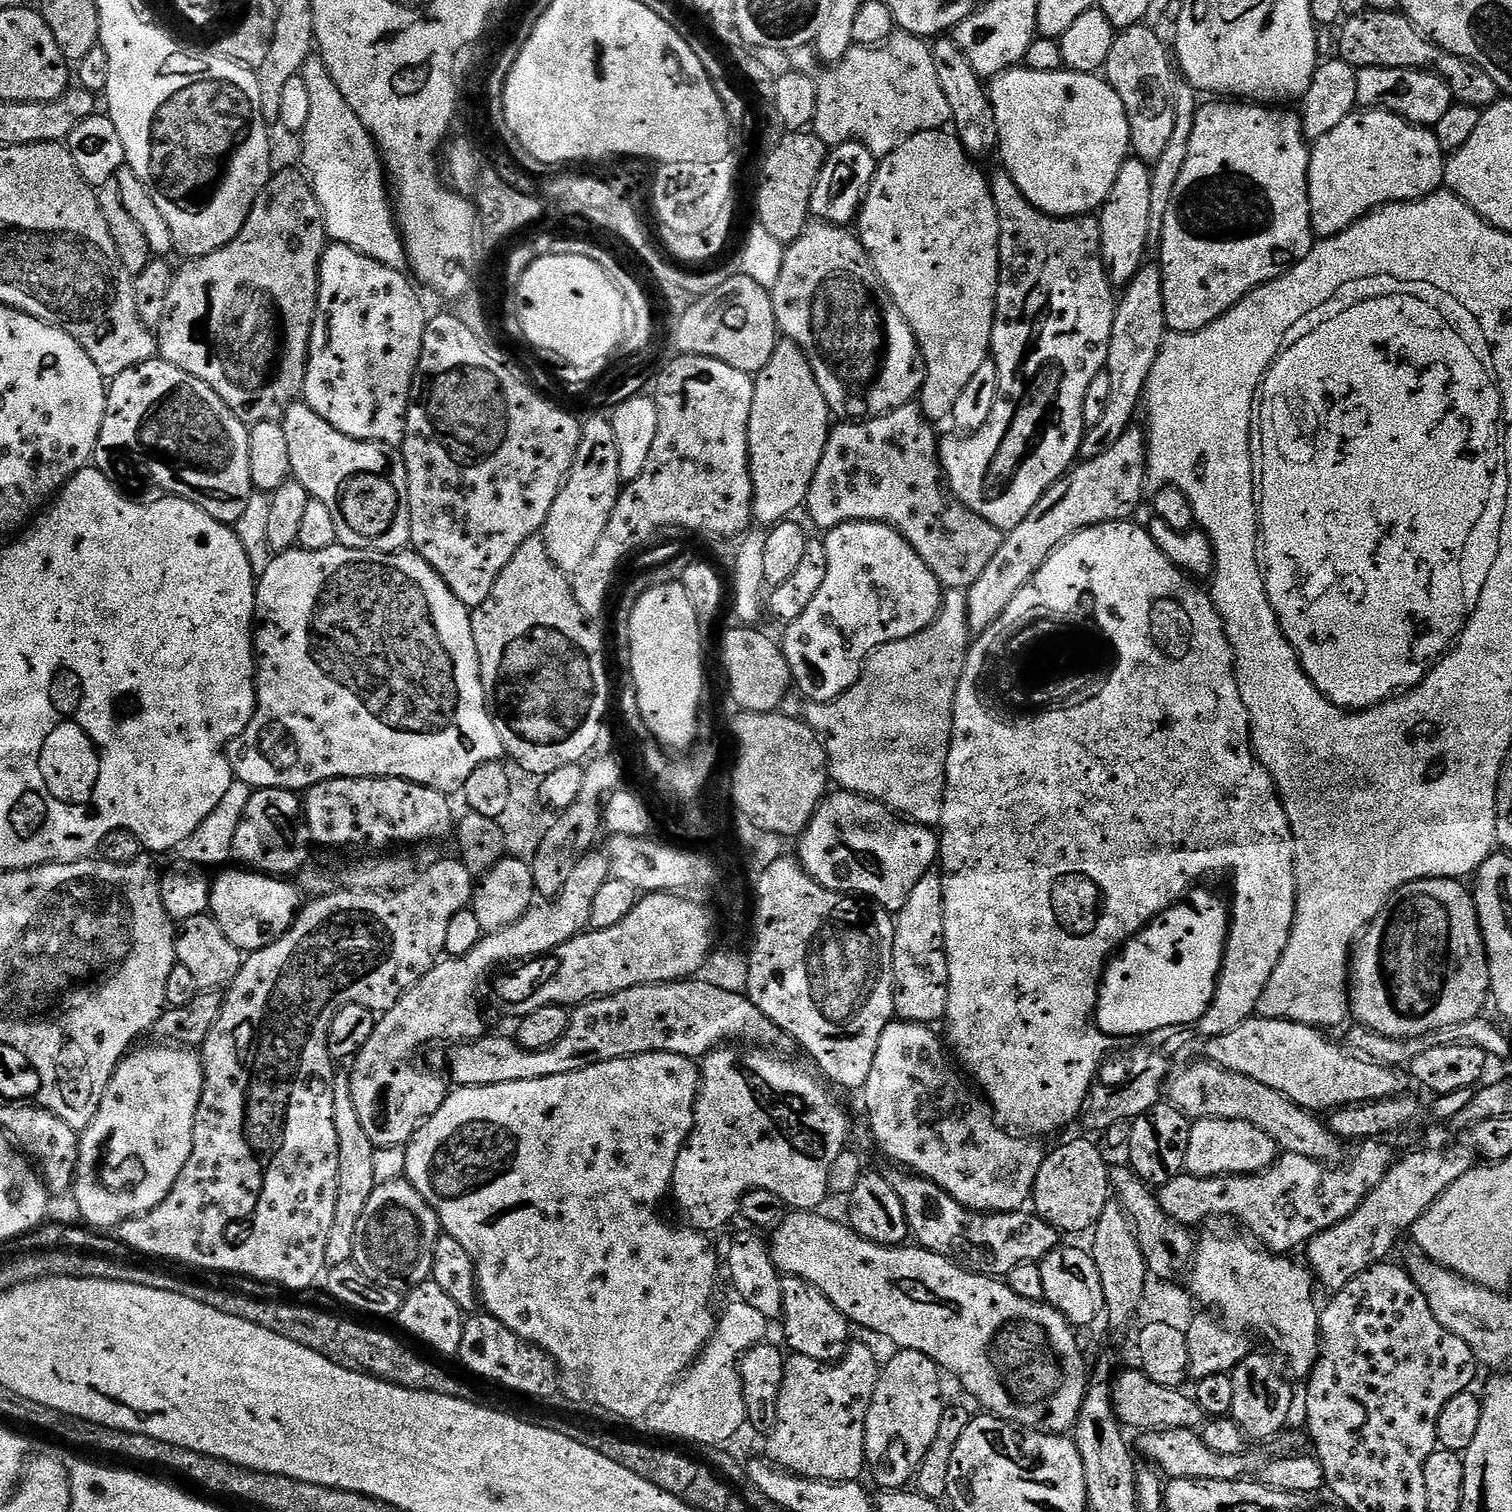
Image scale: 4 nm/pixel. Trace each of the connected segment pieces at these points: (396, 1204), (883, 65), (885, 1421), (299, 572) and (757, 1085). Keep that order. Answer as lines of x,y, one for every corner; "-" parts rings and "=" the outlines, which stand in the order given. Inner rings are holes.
407,1178
377,1184
374,1194
370,1194
370,1202
366,1202
366,1210
362,1210
358,1218
351,1262
334,1264
327,1269
329,1294
356,1312
395,1317
405,1298
405,1293
396,1288
407,1289
425,1283
431,1277
434,1250
441,1235
440,1215
418,1190
414,1190
-
364,1276
369,1276
376,1284
364,1280
=
896,32
879,46
853,46
837,65
825,68
816,85
812,132
825,147
862,144
872,156
880,160
920,132
939,131
947,127
951,118
952,111
939,85
938,74
935,73
931,47
921,37
=
899,1349
894,1352
894,1356
881,1367
880,1377
876,1383
876,1389
872,1395
872,1401
868,1407
868,1413
866,1414
866,1430
864,1431
864,1463
866,1465
867,1475
872,1475
872,1480
877,1485
875,1486
880,1490
887,1490
889,1488
903,1489
905,1486
913,1483
914,1477
919,1473
922,1462
926,1458
926,1450
930,1450
931,1444
934,1442
935,1436
938,1434
938,1425
942,1422
942,1414
946,1407
946,1399
944,1400
944,1392
940,1389
940,1376
941,1371
937,1364
929,1358
928,1355
922,1354
921,1351
910,1351
908,1349
=
337,542
326,550
306,550
297,546
273,555
270,566
266,566
266,574
256,582
254,651
257,659
256,709
246,730
228,743
226,749
233,777
254,790
285,788
300,794
327,780
374,776
386,780
409,780
445,794
460,794
466,786
466,778
470,778
474,770
505,759
504,743
502,738
498,738
498,730
484,697
470,609
454,598
444,579
415,551
371,552
347,548
=
721,1046
717,1048
715,1052
709,1052
707,1056
703,1057
702,1067
700,1068
700,1094
696,1098
696,1125
693,1126
692,1133
690,1133
688,1140
684,1144
684,1149
681,1150
681,1152
678,1154
678,1162
674,1166
672,1186
670,1189
671,1199
676,1199
677,1206
680,1207
682,1211
684,1211
684,1216
686,1219
688,1219
685,1221
687,1221
687,1223
691,1225
691,1227
697,1228
699,1232
703,1232
705,1234
713,1234
712,1232
718,1231
719,1228
726,1227
732,1219
737,1219
738,1213
740,1211
740,1200
748,1192
769,1191
770,1194
776,1195
779,1200
783,1201
783,1203
792,1210
816,1210
821,1207
819,1204
822,1203
824,1199
829,1199
830,1193
828,1191
828,1179
830,1178
830,1166
834,1166
834,1158
838,1158
838,1154
842,1154
846,1151
847,1144
844,1143
846,1143
848,1140
848,1116
846,1113
844,1113
843,1106
840,1105
839,1102
836,1101
835,1098
827,1092
827,1090
829,1091
829,1089
826,1087
825,1081
821,1079
819,1075
816,1075
817,1077
811,1076
811,1074
808,1073
802,1065
795,1064
794,1061
788,1059
792,1058
785,1058
783,1055
773,1054
771,1051
765,1050
759,1046

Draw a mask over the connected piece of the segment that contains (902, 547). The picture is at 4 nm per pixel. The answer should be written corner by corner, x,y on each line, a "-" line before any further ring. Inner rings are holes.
873,520
846,522
827,529
822,539
826,546
826,578
814,602
806,606
806,614
785,627
788,629
782,639
784,657
788,659
795,687
800,687
801,694
812,704
829,704
831,700
845,696
858,682
868,659
877,650
890,642
926,631
936,621
942,603
942,586
938,578
934,578
930,566
918,558
906,538
889,524

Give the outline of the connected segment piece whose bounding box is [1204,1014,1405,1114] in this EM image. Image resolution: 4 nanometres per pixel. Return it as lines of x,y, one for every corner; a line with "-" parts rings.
1256,1014
1251,1018
1244,1020
1238,1026
1234,1026
1234,1030
1230,1030
1226,1034
1218,1034
1217,1036
1207,1037
1204,1052
1211,1063
1216,1064
1219,1068
1225,1068
1228,1072
1234,1074
1242,1074
1246,1078
1254,1078
1254,1082
1262,1082
1262,1086
1270,1086
1270,1090
1278,1090
1278,1094
1282,1094
1291,1104
1297,1104
1300,1108
1305,1108
1307,1112
1313,1114
1328,1114
1337,1108
1348,1108
1352,1104
1372,1104
1376,1100
1388,1100
1391,1096
1401,1095
1405,1091
1404,1080
1400,1077
1401,1073
1394,1068
1387,1068
1381,1064
1375,1064
1364,1059
1363,1056
1349,1050
1347,1047
1335,1044
1332,1040
1327,1040
1325,1033
1319,1028
1312,1028
1309,1024
1299,1024
1298,1022
1290,1022
1289,1020
1271,1020
1265,1016

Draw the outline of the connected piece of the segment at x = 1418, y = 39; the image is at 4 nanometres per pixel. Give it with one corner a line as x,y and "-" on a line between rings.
1366,10
1357,16
1347,17
1339,28
1340,52
1338,56
1352,68
1357,70
1361,68
1419,68
1424,70
1431,65
1428,63
1432,60
1432,52
1434,53
1432,41
1423,36
1408,21
1407,16
1400,12

